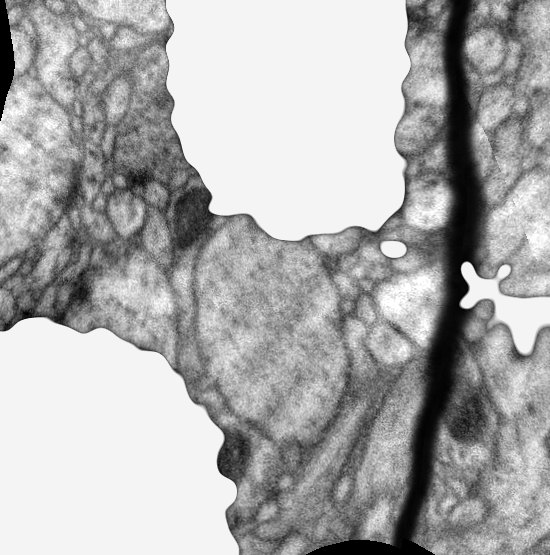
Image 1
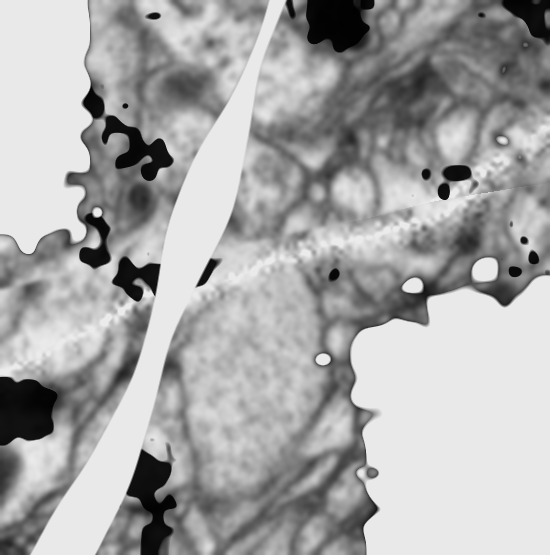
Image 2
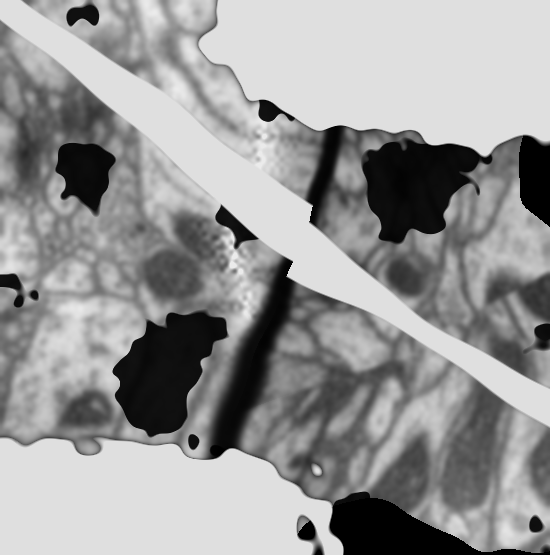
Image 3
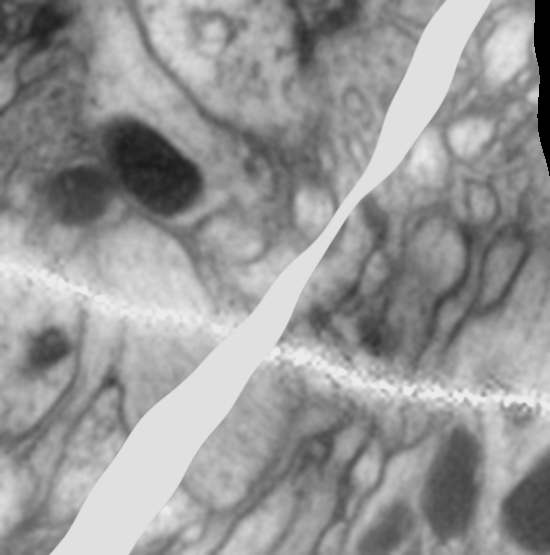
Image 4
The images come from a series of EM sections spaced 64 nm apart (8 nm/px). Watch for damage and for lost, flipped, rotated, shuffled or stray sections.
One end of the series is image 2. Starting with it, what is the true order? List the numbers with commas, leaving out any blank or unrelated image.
2, 3, 4, 1

